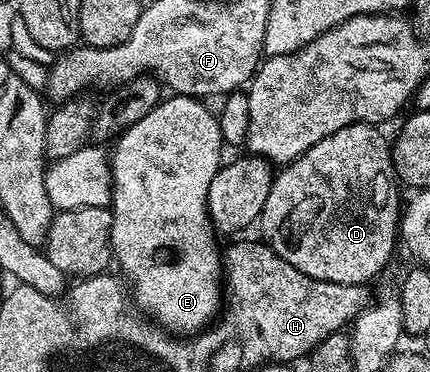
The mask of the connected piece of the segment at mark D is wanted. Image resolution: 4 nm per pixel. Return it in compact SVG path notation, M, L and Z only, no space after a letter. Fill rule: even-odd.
M348 125L339 131L335 131L335 135L327 135L327 139L319 139L319 143L315 143L315 147L311 147L301 157L290 161L274 176L273 186L267 195L267 203L263 203L263 211L259 218L259 226L265 234L264 240L273 248L276 253L283 259L287 259L287 263L291 263L291 267L295 267L299 271L303 271L303 275L311 275L311 279L319 279L327 283L347 283L348 285L369 285L372 277L377 277L389 265L389 260L393 257L393 248L399 245L399 226L401 224L403 212L403 199L401 201L401 193L397 190L399 186L399 178L393 169L393 151L390 142L385 142L385 137L381 134L382 130L376 125Z

